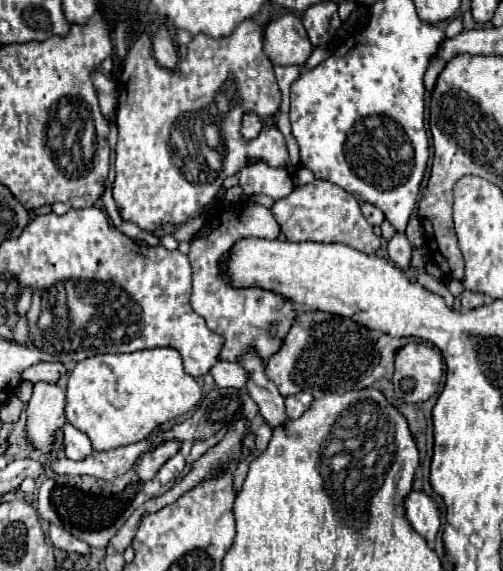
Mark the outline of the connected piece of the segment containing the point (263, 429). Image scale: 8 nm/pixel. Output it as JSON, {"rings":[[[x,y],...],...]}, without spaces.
{"rings":[[[262,424],[262,426],[258,426],[258,428],[248,428],[248,432],[252,432],[254,434],[254,440],[256,440],[256,448],[262,452],[266,446],[268,446],[268,440],[270,440],[270,436],[272,436],[272,428],[268,426],[268,424]]]}

